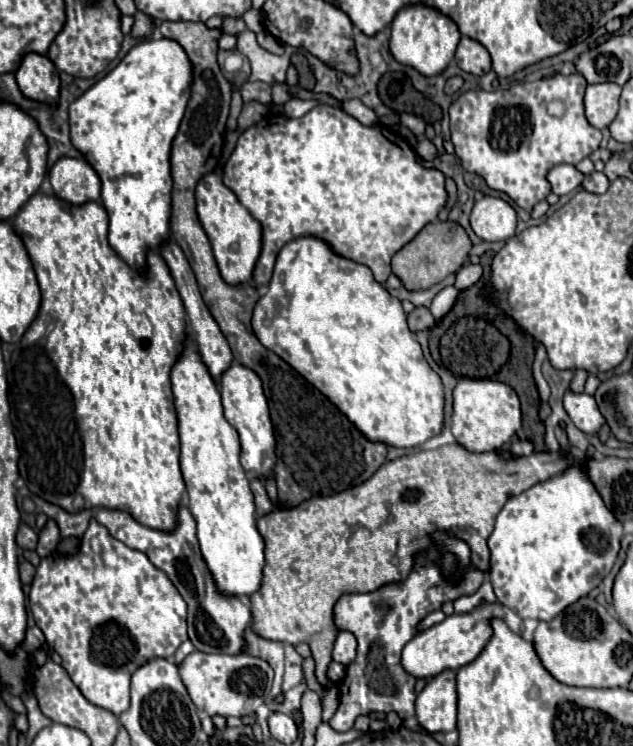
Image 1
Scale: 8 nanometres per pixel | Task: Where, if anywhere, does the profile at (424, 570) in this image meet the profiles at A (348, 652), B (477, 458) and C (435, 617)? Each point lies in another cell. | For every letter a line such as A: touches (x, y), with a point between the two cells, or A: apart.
A: touches (356, 641)
B: touches (411, 571)
C: touches (423, 617)

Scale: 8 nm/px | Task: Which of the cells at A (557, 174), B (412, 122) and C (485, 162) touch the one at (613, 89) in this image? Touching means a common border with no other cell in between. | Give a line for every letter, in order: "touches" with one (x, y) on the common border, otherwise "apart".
A: apart
B: apart
C: touches (585, 113)

